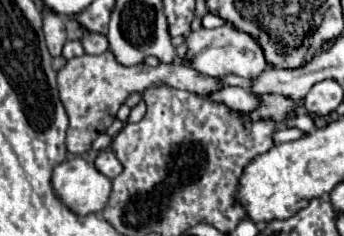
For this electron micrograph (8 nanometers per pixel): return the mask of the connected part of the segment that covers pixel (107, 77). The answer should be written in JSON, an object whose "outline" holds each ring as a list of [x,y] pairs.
{"outline":[[[106,50],[100,56],[84,54],[78,58],[70,58],[66,62],[66,66],[58,72],[60,100],[70,118],[70,128],[68,128],[68,136],[66,136],[68,152],[72,152],[72,154],[88,152],[92,142],[102,132],[106,132],[106,128],[116,120],[118,108],[128,100],[130,94],[134,94],[134,92],[142,94],[146,88],[162,86],[162,84],[180,88],[180,90],[188,90],[188,92],[196,92],[196,94],[212,94],[212,92],[226,88],[220,78],[204,76],[178,62],[160,64],[156,68],[152,68],[148,64],[138,64],[138,66],[126,68],[126,66],[118,66],[118,62],[116,62],[114,54],[110,54],[110,50]]]}

